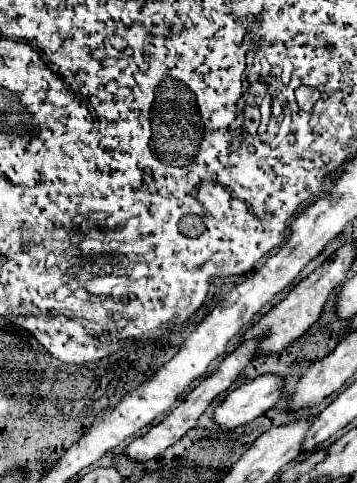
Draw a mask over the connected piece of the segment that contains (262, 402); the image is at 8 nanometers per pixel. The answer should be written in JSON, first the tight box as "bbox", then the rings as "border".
{"bbox":[212,376,284,430],"border":[[[258,376],[252,382],[242,384],[214,408],[212,420],[224,430],[232,430],[276,406],[284,398],[282,380],[278,376]]]}

